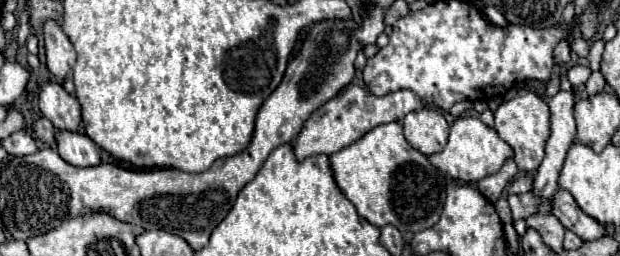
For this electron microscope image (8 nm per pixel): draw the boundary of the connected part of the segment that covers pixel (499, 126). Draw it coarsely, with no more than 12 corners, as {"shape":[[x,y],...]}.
{"shape":[[522,93],[494,111],[494,129],[522,173],[538,169],[550,109]]}

